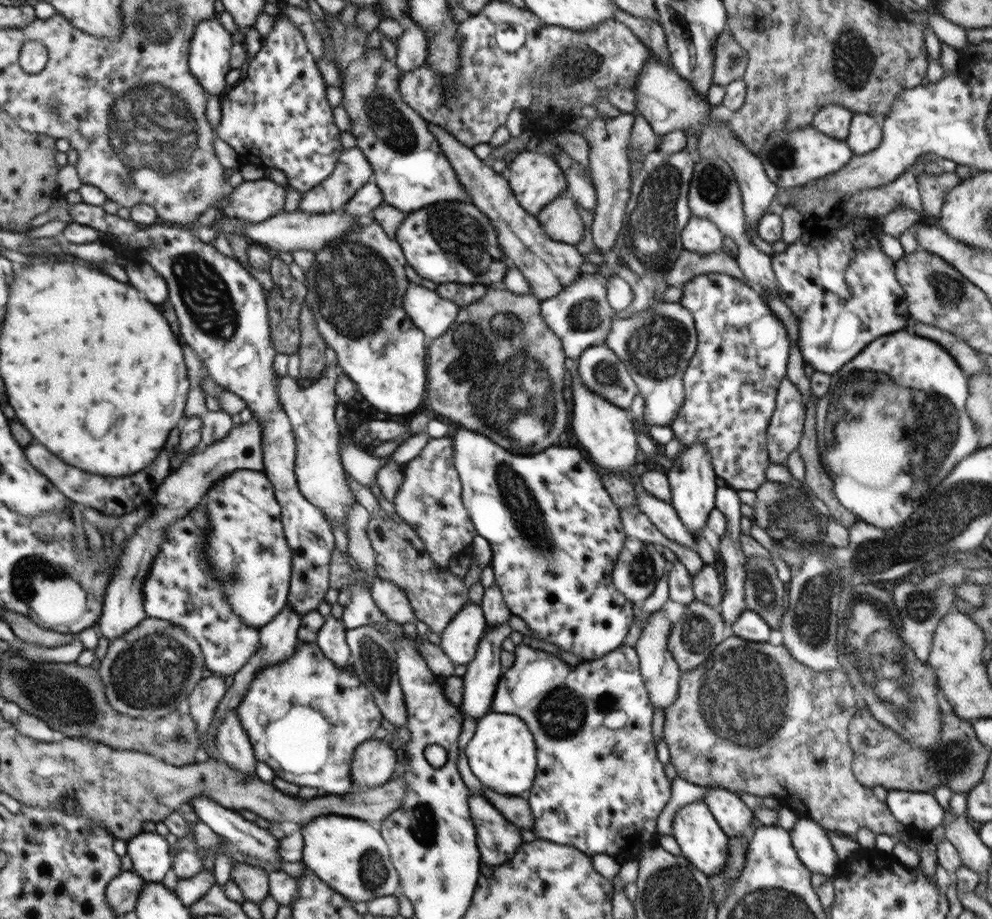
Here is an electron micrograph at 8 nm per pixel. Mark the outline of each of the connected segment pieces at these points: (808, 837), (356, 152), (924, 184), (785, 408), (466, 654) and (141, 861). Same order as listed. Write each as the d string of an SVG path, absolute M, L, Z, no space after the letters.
M799 818L789 833L800 862L811 874L834 874L840 860L825 828L815 820Z
M361 148L343 149L334 172L321 184L303 193L296 211L322 214L341 210L370 176L373 176L373 168Z
M925 172L917 178L921 203L925 217L940 220L941 208L945 201L944 190L954 188L962 179L955 172L947 172L944 177L936 178Z
M788 378L782 380L777 388L776 404L767 428L767 447L770 463L786 463L790 453L798 449L805 423L805 400L798 387Z
M468 604L454 616L441 635L441 649L456 665L467 665L475 656L487 622L479 605Z
M142 831L136 837L127 841L127 854L133 862L133 871L145 881L159 882L166 876L166 872L172 868L172 858L168 850L166 838L162 838L159 833Z

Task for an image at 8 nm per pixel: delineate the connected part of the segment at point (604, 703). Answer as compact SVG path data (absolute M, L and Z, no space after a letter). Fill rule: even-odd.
M524 643L515 646L515 661L498 681L491 710L497 713L519 716L533 734L537 748L538 767L531 790L525 796L531 806L535 820L531 830L536 834L538 839L552 841L561 845L572 845L575 849L581 850L589 857L595 854L607 854L615 860L618 854L624 854L624 852L628 854L630 852L630 858L632 858L632 856L640 856L640 852L644 851L644 848L650 848L652 838L654 838L658 827L657 820L659 814L671 797L671 782L667 779L665 766L656 757L655 741L651 729L654 709L655 707L650 702L649 693L640 674L639 658L634 647L623 644L616 650L605 654L602 658L572 666L563 659L560 659L558 655L534 649L528 645L524 645ZM612 712L624 712L624 716L626 716L626 722L620 726L619 730L606 726L606 718Z

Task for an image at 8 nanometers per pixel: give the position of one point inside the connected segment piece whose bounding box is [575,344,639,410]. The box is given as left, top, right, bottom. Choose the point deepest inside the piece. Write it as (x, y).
(599, 368)

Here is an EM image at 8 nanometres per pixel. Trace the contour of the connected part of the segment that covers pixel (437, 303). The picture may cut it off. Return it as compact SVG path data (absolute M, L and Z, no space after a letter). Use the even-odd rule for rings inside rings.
M408 280L403 307L412 322L426 336L438 338L456 320L460 306L442 298L436 291Z

